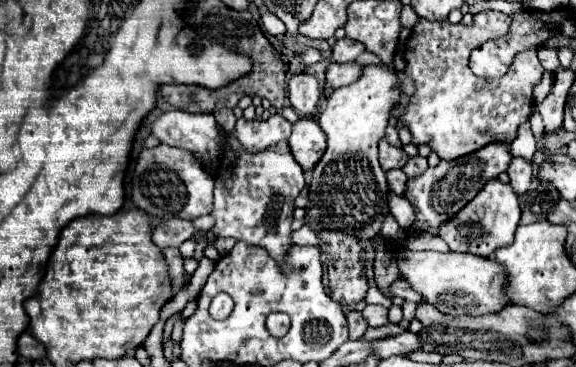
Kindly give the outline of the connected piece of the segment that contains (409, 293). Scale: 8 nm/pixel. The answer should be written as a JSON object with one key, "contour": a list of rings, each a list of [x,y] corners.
{"contour":[[[396,280],[390,286],[390,290],[392,290],[392,296],[402,298],[402,300],[412,300],[412,302],[420,302],[422,300],[422,296],[418,292],[414,292],[406,280]]]}

